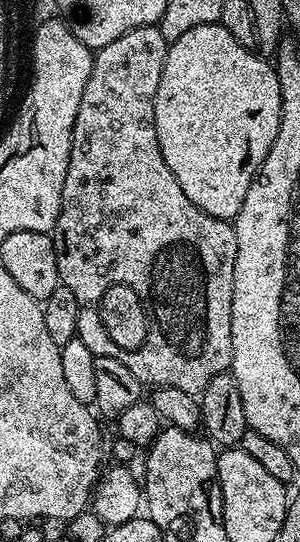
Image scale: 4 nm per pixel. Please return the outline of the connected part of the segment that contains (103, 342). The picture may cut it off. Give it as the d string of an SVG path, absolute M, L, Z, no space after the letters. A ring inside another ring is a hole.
M159 26L139 27L130 29L118 37L118 41L110 41L110 45L99 48L92 61L90 81L86 81L86 89L82 89L82 105L78 105L78 117L74 121L70 161L66 169L66 181L62 185L62 205L58 213L58 221L50 234L54 241L54 253L58 257L58 273L63 287L70 289L78 300L78 329L76 334L90 349L92 355L114 357L114 361L122 361L134 377L138 377L141 385L149 388L169 387L182 389L186 393L199 396L210 381L210 377L225 374L232 365L232 286L234 285L234 261L238 253L236 228L229 220L210 217L186 193L182 193L182 185L178 185L178 177L170 173L170 165L166 165L166 157L162 157L162 149L158 145L158 133L154 125L154 97L158 93L158 77L162 77L162 65L168 52L166 40L162 37Z

